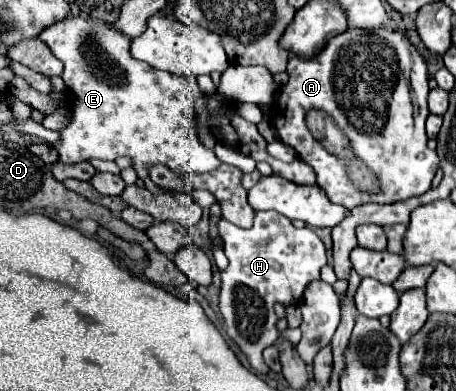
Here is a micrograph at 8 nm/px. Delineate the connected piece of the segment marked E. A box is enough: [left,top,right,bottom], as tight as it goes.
[38,16,222,178]

